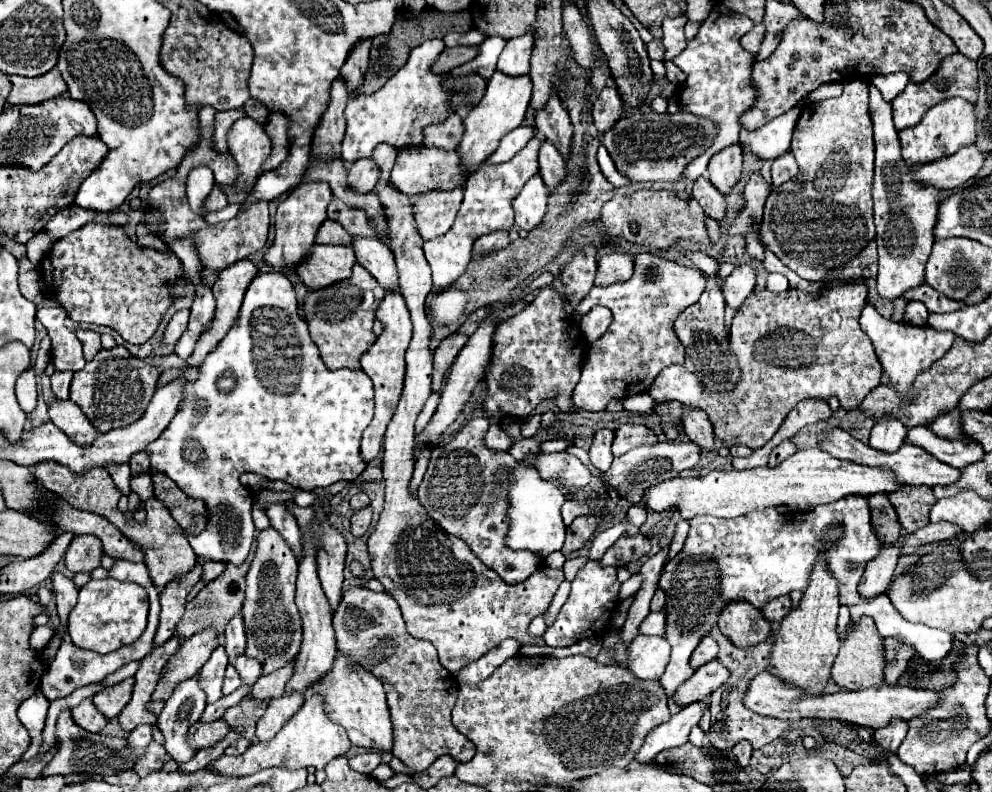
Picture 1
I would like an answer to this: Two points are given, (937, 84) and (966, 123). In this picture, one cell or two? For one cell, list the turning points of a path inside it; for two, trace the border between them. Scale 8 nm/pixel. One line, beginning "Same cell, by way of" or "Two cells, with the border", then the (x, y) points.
Two cells, with the border (899, 132), (908, 129), (908, 127), (915, 127), (932, 107), (946, 99), (961, 97), (974, 104)

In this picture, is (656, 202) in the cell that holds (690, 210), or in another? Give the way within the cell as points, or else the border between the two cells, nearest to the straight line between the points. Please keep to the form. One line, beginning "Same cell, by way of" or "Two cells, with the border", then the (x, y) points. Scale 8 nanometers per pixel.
Same cell, by way of (673, 206)

